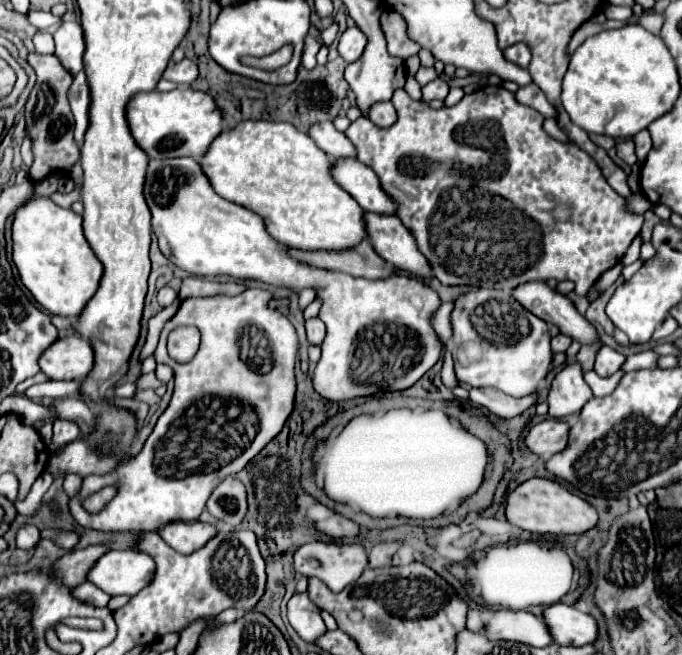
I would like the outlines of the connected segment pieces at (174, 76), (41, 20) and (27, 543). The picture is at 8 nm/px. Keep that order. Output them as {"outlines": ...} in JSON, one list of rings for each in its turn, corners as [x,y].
{"outlines":[[[[184,58],[180,62],[170,60],[170,64],[164,72],[164,78],[170,82],[176,82],[176,84],[190,84],[192,80],[196,80],[196,64],[188,58]]],[[[32,10],[28,12],[28,22],[36,28],[36,30],[44,30],[52,24],[58,24],[60,18],[58,16],[52,16],[50,12],[42,12],[42,10]]],[[[24,524],[16,532],[16,546],[18,548],[34,548],[40,540],[40,530],[32,524]]]]}

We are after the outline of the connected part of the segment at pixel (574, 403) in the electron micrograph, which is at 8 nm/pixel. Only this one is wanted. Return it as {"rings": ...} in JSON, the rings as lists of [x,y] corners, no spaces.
{"rings":[[[576,362],[568,364],[560,374],[556,374],[552,382],[548,394],[548,404],[550,404],[548,414],[552,418],[578,414],[590,398],[592,398],[592,390],[582,378],[582,368]]]}

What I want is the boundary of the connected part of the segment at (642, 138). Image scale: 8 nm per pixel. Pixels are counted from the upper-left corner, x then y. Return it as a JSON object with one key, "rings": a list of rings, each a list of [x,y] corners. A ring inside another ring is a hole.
{"rings":[[[642,130],[642,132],[638,132],[632,140],[634,140],[634,144],[636,144],[636,156],[638,156],[638,160],[642,162],[642,160],[646,158],[646,154],[650,152],[650,148],[652,148],[650,132],[648,132],[648,130]]]}

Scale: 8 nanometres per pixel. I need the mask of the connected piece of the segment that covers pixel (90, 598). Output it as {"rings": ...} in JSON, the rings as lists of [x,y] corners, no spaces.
{"rings":[[[88,582],[72,588],[72,596],[76,596],[80,602],[92,604],[92,606],[106,606],[110,600],[110,596],[106,592],[100,592],[94,584],[88,584]]]}

